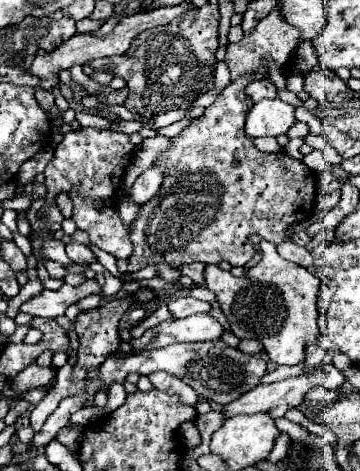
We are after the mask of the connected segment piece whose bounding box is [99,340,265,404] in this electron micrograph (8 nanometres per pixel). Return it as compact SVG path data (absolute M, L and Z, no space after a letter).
M211 340L211 342L195 342L195 344L185 344L185 342L169 344L165 348L141 350L127 358L109 356L99 366L99 370L101 370L101 380L105 384L123 382L129 372L137 372L141 376L155 374L155 372L167 372L167 374L181 378L185 384L189 384L195 392L205 396L209 402L229 404L259 384L261 376L265 374L265 360L245 354L237 348L231 348L223 340Z

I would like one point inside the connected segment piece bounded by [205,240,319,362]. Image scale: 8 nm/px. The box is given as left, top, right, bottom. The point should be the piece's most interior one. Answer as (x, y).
(252, 303)

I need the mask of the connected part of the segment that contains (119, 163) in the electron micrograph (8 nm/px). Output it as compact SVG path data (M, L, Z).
M79 128L65 134L61 144L55 148L53 160L45 168L45 186L49 190L63 190L63 184L87 184L87 192L67 192L73 202L71 220L79 230L91 236L91 242L101 250L117 256L129 258L133 244L129 240L129 226L123 224L119 210L115 208L115 192L121 186L121 178L131 164L135 154L135 144L129 136L115 130L99 128Z

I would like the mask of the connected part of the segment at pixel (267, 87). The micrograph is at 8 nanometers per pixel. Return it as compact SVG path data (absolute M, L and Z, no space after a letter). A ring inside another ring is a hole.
M265 78L265 80L249 82L249 84L245 86L245 94L247 94L253 102L259 102L259 100L263 100L263 98L275 98L275 96L277 96L277 88L275 88L275 84L273 84L269 78Z

